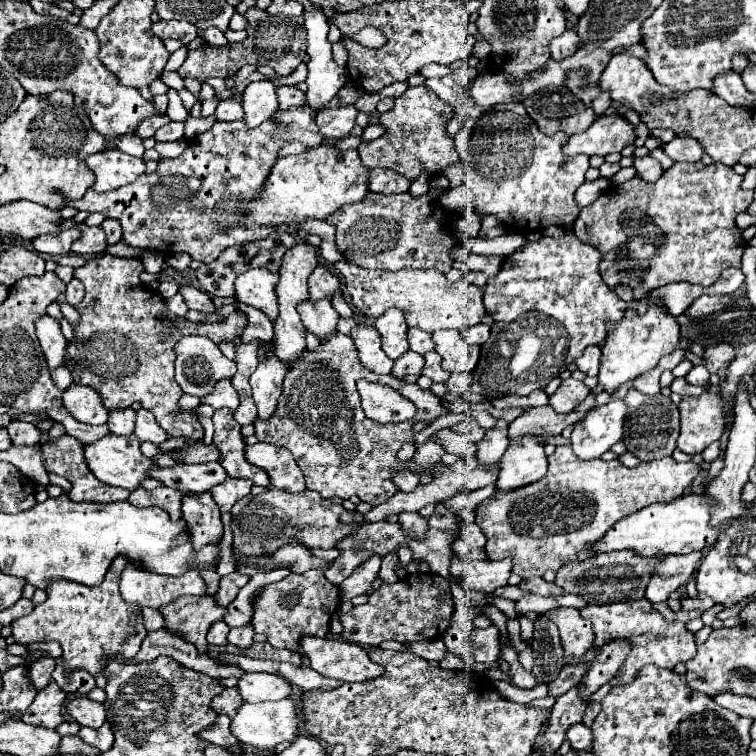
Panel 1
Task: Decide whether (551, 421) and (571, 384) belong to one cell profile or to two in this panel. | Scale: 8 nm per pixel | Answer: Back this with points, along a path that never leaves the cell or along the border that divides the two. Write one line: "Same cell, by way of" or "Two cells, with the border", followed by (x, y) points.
Two cells, with the border (549, 404), (555, 412), (568, 414), (581, 402), (584, 402), (590, 394)

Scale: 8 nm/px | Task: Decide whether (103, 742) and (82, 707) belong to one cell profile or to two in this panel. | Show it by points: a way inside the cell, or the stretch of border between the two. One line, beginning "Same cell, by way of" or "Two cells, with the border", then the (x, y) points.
Two cells, with the border (80, 727), (86, 726), (89, 728), (97, 729), (100, 728), (106, 721)

